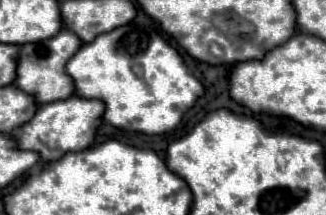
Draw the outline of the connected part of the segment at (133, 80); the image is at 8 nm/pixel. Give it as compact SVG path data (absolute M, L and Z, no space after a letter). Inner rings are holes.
M135 23L123 25L119 29L113 29L109 33L103 33L97 37L97 41L81 45L81 49L69 59L67 63L67 75L75 83L75 95L83 99L97 99L105 103L103 121L125 131L137 131L145 135L161 135L177 127L183 113L197 101L199 95L203 95L203 85L189 73L185 67L181 55L175 47L171 47L157 29L153 27L137 27ZM139 65L143 69L143 75L135 75L133 67Z

